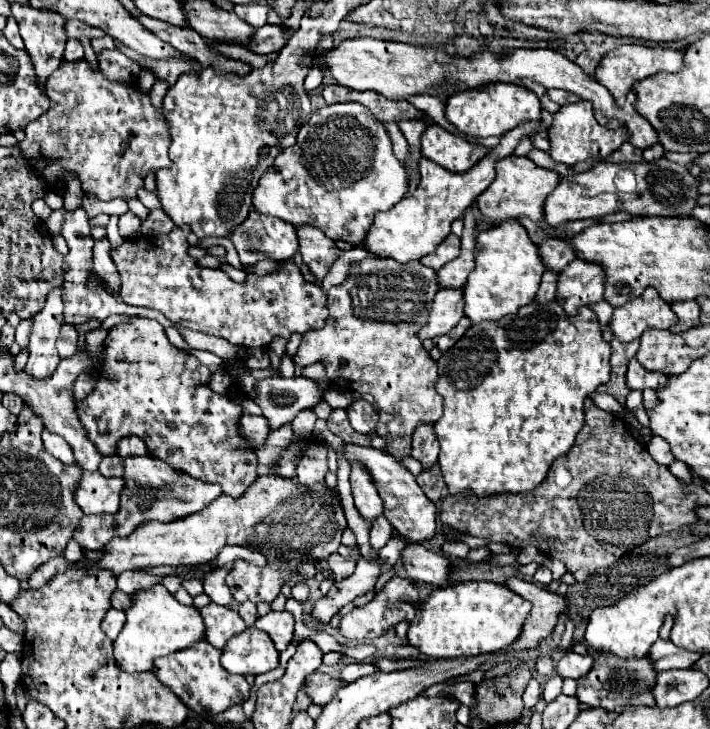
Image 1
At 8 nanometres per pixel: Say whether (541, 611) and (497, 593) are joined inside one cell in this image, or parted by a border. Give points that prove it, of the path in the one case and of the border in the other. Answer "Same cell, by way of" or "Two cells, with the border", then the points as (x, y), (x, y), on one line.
Two cells, with the border (505, 583), (510, 590), (513, 590), (516, 594), (523, 596), (532, 603), (532, 609), (529, 618), (524, 624), (522, 635), (508, 650)

